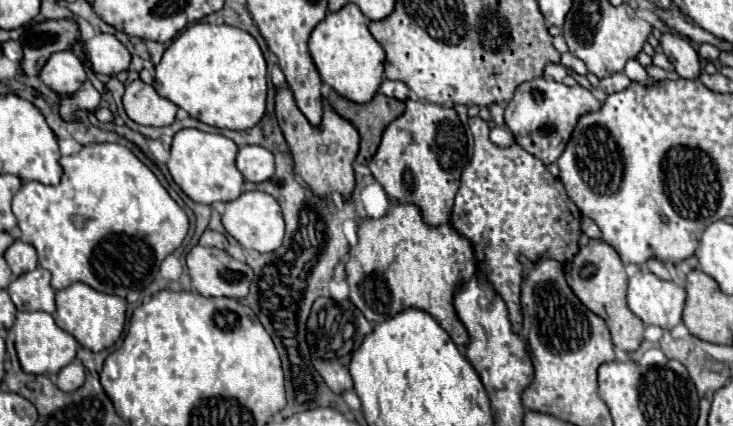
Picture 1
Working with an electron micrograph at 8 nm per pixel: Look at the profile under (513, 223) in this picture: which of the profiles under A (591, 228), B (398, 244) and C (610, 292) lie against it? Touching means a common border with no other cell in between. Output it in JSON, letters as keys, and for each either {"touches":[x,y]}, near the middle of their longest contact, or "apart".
{"A":{"touches":[580,225]},"B":{"touches":[469,240]},"C":{"touches":[574,255]}}

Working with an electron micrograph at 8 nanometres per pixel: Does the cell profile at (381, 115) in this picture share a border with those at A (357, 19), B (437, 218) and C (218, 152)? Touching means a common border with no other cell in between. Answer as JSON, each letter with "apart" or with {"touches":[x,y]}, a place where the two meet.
{"A":{"touches":[347,97]},"B":{"touches":[383,131]},"C":"apart"}

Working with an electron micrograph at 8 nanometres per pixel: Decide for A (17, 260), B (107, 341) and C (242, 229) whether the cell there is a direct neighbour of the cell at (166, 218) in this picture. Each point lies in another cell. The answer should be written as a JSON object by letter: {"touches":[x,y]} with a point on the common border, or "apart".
{"A":{"touches":[32,245]},"B":{"touches":[92,288]},"C":"apart"}

